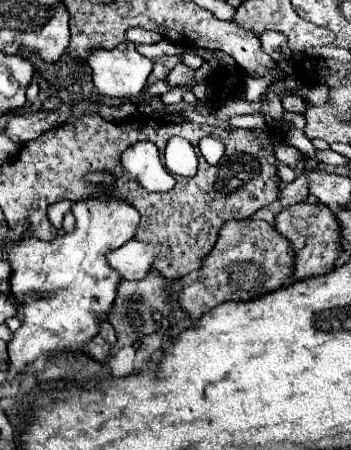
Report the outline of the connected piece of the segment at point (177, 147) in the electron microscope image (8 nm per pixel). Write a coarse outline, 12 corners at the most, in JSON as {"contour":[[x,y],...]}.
{"contour":[[171,137],[165,167],[173,175],[191,177],[197,155],[189,141]]}

